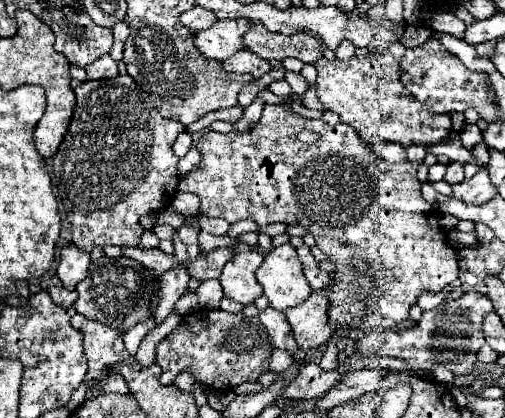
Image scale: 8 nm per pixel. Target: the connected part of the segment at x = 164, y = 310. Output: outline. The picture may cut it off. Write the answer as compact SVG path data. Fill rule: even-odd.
M175 240L175 252L173 256L179 260L179 264L171 270L167 270L163 276L161 276L161 288L159 288L159 302L157 302L157 308L155 308L155 318L157 318L157 324L163 322L177 298L187 290L187 282L189 282L189 272L187 272L187 264L189 264L189 256L187 256L187 248L183 242Z

